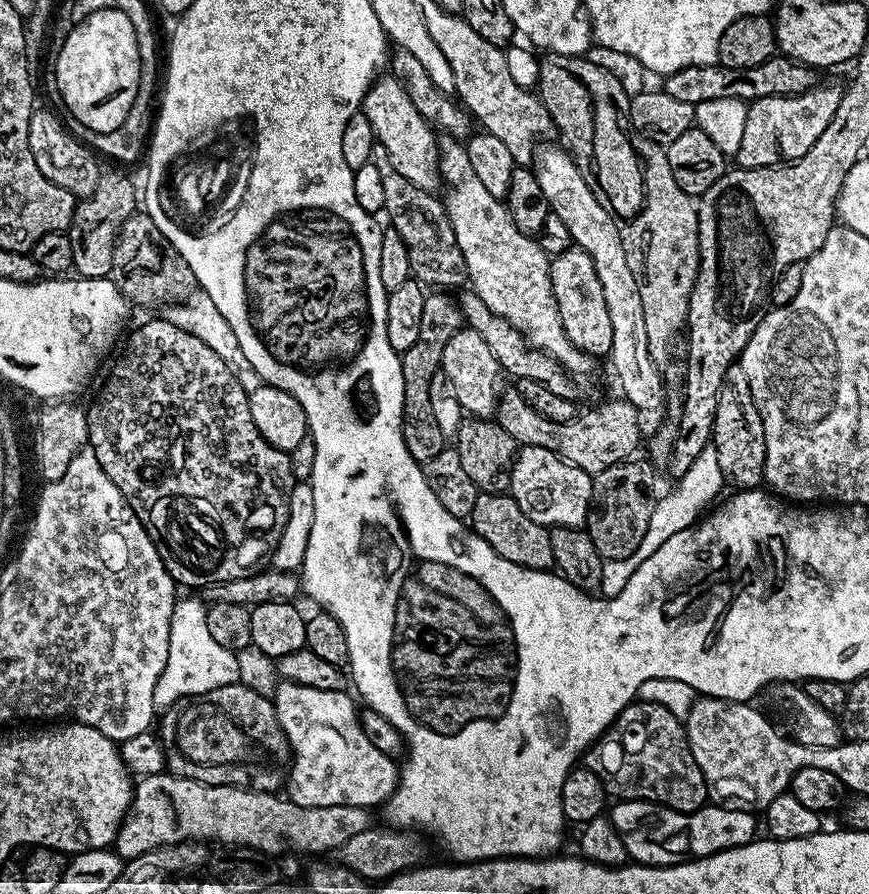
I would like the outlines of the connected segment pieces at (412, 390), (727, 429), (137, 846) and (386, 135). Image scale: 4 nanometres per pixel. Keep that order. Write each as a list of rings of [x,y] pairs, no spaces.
[[[432,290],[425,295],[422,306],[422,323],[418,329],[418,342],[410,346],[400,356],[402,366],[402,390],[404,391],[404,405],[402,406],[402,438],[406,442],[406,450],[410,450],[410,458],[414,458],[421,466],[430,462],[430,458],[442,454],[446,446],[446,438],[438,422],[434,419],[432,407],[430,407],[430,382],[436,372],[441,371],[442,350],[446,350],[446,342],[454,334],[458,334],[460,328],[465,327],[463,314],[455,299],[450,298],[444,290]]]
[[[737,362],[726,370],[726,378],[718,394],[718,410],[714,414],[712,442],[710,447],[716,451],[718,466],[729,481],[732,480],[744,490],[752,490],[763,481],[764,459],[766,458],[766,438],[762,414],[758,414],[758,406],[750,394],[750,382],[746,382],[746,374]]]
[[[161,774],[157,776],[143,777],[135,785],[132,793],[132,805],[128,808],[128,813],[124,815],[124,820],[120,823],[120,828],[116,831],[114,841],[114,851],[125,861],[132,862],[142,854],[153,852],[156,848],[169,848],[172,844],[182,844],[185,842],[209,842],[208,840],[217,840],[220,846],[243,846],[246,848],[257,848],[260,852],[269,854],[280,854],[284,844],[289,844],[292,848],[297,848],[300,852],[332,852],[344,847],[350,838],[362,834],[370,826],[369,809],[359,808],[358,806],[310,806],[303,808],[298,806],[292,800],[285,798],[283,795],[274,792],[256,792],[253,788],[233,788],[230,784],[204,784],[201,780],[187,780],[185,776],[173,776],[171,774]]]
[[[391,74],[381,75],[364,95],[362,110],[366,118],[370,118],[370,126],[376,135],[376,142],[384,147],[386,162],[407,181],[414,183],[420,189],[435,193],[436,188],[442,184],[438,138],[433,127],[418,112],[410,95],[399,81]]]

